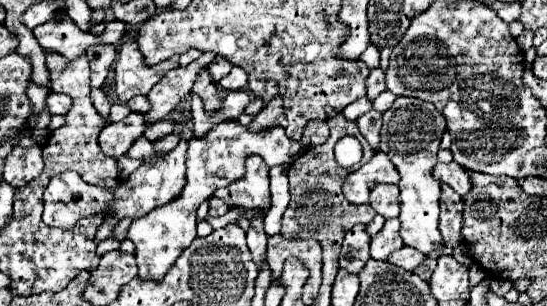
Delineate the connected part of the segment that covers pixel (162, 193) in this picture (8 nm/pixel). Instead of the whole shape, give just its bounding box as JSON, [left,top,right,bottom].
[43,136,188,229]

